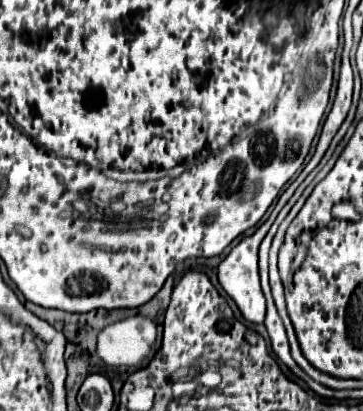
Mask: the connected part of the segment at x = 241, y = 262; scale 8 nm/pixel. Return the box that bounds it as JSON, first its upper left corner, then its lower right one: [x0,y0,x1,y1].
[219,227,269,323]

